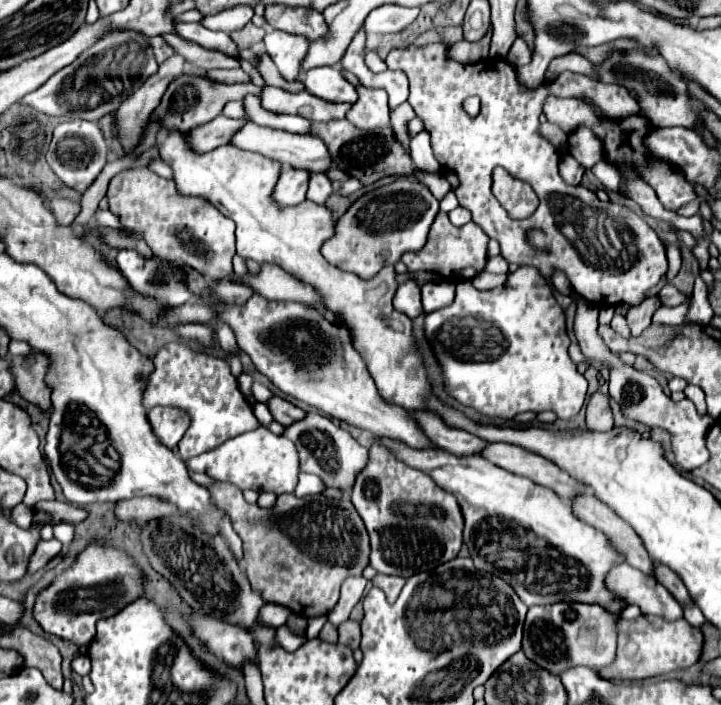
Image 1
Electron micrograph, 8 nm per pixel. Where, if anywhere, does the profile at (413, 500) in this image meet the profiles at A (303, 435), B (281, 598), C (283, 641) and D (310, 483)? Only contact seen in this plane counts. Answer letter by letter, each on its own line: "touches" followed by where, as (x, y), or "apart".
A: touches (360, 470)
B: touches (365, 526)
C: apart
D: apart

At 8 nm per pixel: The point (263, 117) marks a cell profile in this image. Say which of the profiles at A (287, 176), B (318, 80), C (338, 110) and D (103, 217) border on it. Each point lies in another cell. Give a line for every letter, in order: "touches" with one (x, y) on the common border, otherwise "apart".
A: apart
B: apart
C: touches (281, 113)
D: apart

